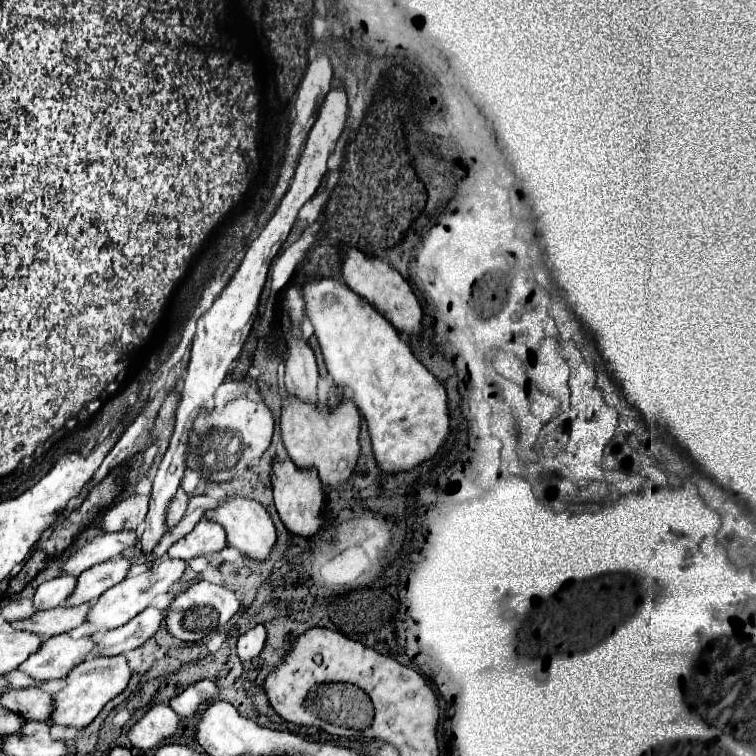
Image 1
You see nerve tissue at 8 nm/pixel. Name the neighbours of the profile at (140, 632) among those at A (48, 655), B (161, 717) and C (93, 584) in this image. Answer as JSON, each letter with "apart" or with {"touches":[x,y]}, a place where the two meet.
{"A":{"touches":[96,646]},"B":"apart","C":"apart"}

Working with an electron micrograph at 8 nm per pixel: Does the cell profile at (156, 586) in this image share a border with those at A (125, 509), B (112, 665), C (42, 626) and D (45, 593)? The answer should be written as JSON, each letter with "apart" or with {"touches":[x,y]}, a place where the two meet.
{"A":"apart","B":"apart","C":{"touches":[89,612]},"D":"apart"}

